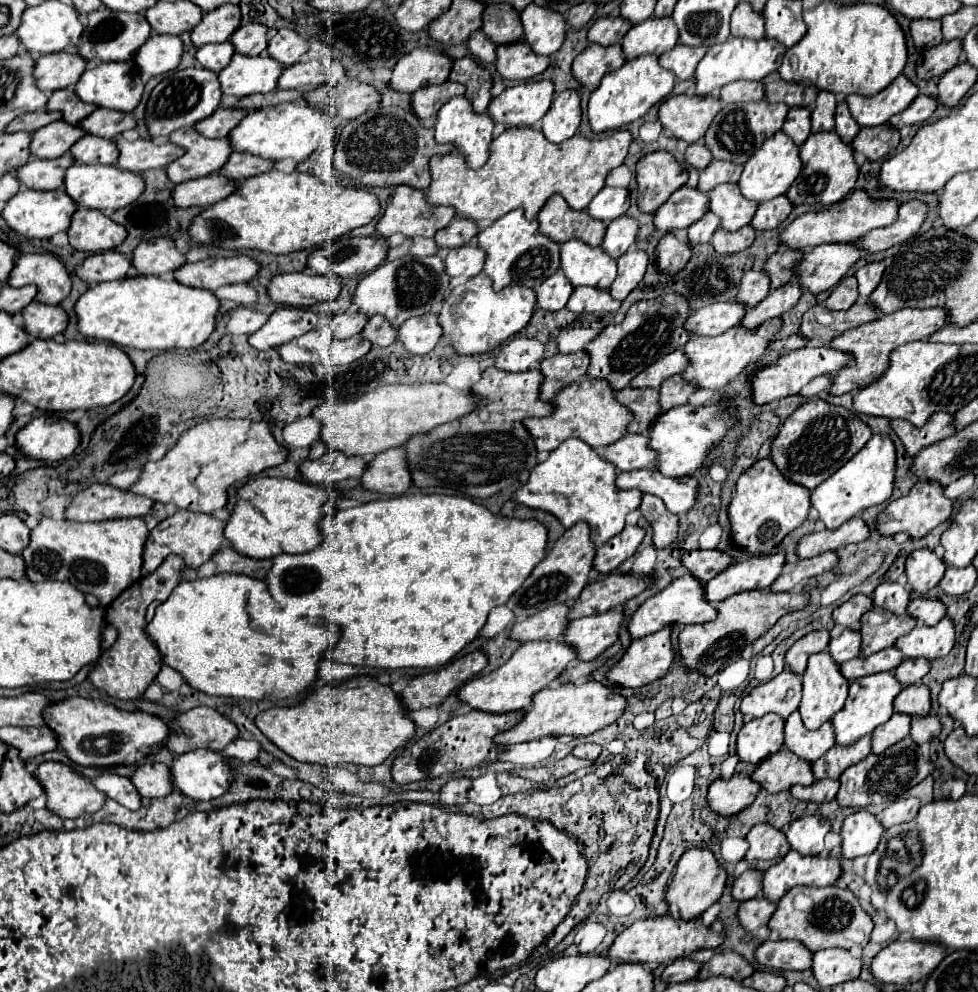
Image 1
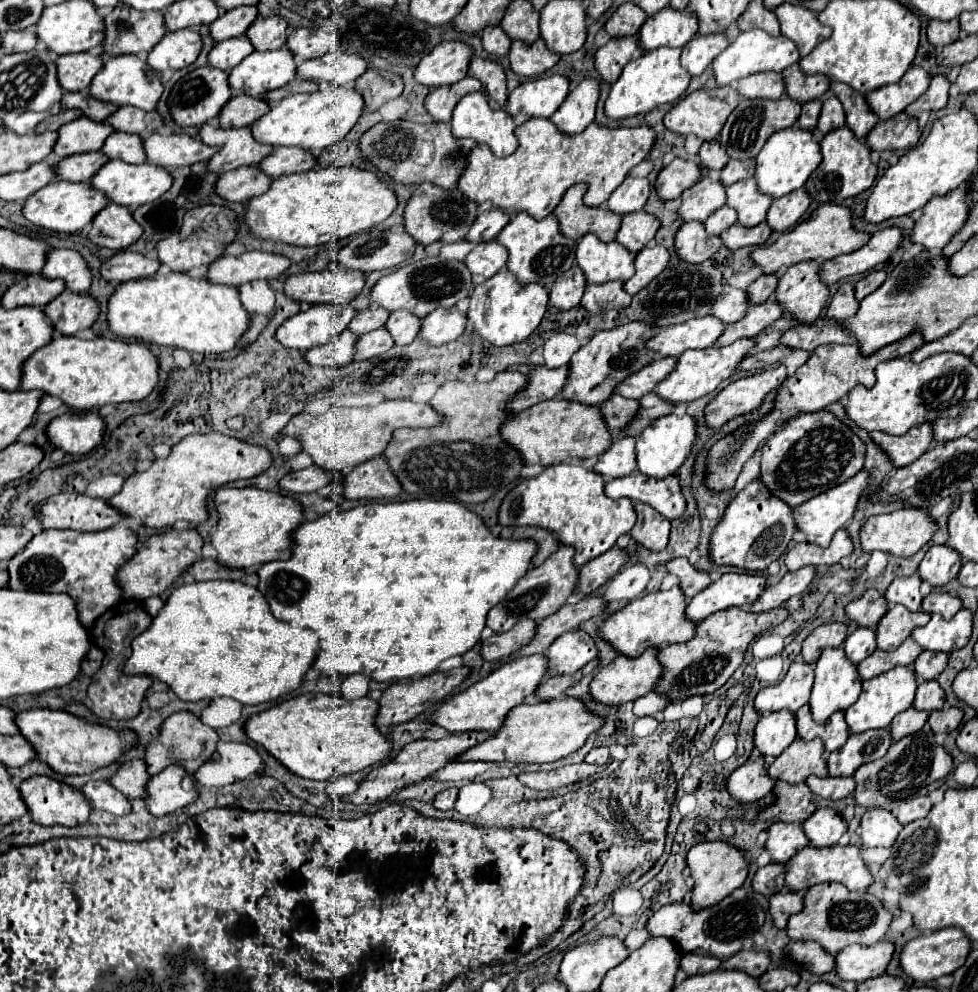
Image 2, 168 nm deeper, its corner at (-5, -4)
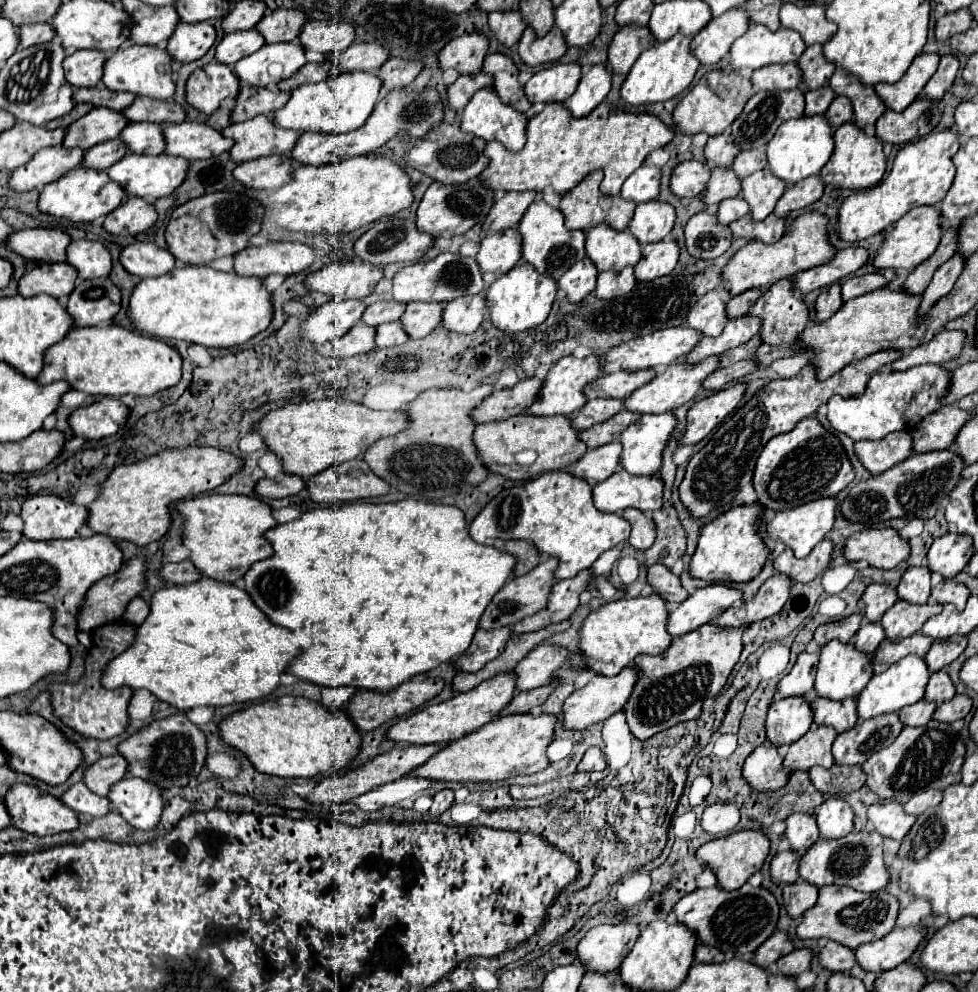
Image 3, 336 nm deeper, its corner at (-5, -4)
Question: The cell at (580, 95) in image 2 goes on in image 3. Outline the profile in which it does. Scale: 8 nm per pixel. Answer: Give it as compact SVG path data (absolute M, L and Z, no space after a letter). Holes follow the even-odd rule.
M607 64L591 66L589 72L581 78L575 94L569 98L569 102L563 102L563 104L573 112L573 116L577 116L577 118L587 116L609 94L611 76L613 76L613 72L607 68Z

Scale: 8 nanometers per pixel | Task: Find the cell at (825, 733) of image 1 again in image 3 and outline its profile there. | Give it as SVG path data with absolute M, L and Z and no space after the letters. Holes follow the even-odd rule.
M829 698L811 700L815 722L819 726L833 726L837 732L851 730L857 722L857 698L845 698L845 702L831 702Z

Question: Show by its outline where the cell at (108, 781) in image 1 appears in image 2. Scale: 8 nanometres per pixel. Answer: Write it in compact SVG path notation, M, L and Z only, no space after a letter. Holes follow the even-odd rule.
M89 780L81 790L91 800L93 808L107 810L115 816L125 816L131 810L129 798L125 798L119 790L113 790L113 786L109 786L109 782L91 782Z

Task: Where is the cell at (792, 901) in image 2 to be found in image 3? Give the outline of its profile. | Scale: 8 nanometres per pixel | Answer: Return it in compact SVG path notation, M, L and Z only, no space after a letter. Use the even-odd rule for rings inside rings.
M793 882L783 886L783 904L791 918L801 918L801 914L815 906L817 902L817 886L809 886L809 882Z

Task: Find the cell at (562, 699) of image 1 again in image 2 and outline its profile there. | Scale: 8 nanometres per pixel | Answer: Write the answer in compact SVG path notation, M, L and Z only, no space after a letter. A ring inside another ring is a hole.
M561 698L561 700L549 700L549 702L535 702L535 704L521 704L513 708L503 726L497 730L497 734L465 754L459 756L459 760L491 760L491 762L553 762L559 758L565 758L567 754L579 750L589 734L597 732L605 724L605 718L591 712L583 700L579 698Z

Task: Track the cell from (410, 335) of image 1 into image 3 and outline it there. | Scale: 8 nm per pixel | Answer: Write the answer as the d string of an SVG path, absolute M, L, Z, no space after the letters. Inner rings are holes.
M485 294L461 296L445 306L443 326L457 334L473 334L487 316Z

